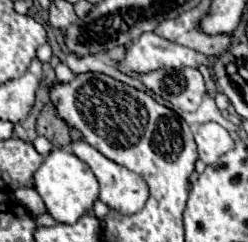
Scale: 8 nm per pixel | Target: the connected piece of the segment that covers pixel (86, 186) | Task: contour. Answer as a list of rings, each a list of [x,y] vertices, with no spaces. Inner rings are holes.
[[[52,149],[44,157],[44,163],[34,173],[34,189],[40,193],[46,211],[58,223],[66,223],[66,225],[76,223],[86,211],[92,209],[94,201],[98,199],[98,181],[94,173],[82,159],[78,159],[74,153],[66,149]]]

